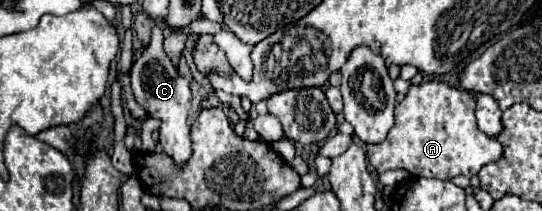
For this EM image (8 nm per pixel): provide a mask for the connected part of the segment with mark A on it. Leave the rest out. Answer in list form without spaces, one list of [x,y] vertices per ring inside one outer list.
[[[439,81],[411,85],[403,101],[395,107],[395,125],[387,133],[387,139],[379,145],[367,145],[367,159],[377,173],[385,173],[389,169],[405,169],[415,177],[439,179],[453,179],[455,175],[477,175],[483,165],[497,161],[501,155],[503,147],[499,145],[499,141],[485,135],[475,123],[475,97],[465,89],[449,87],[447,83]]]

